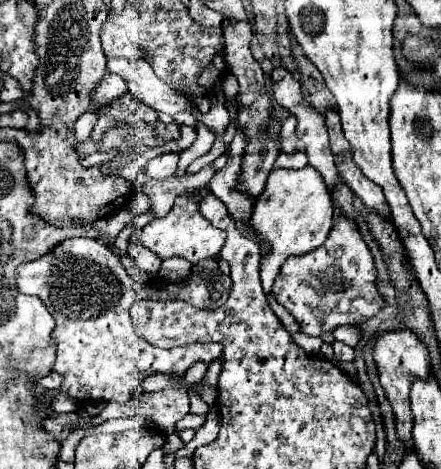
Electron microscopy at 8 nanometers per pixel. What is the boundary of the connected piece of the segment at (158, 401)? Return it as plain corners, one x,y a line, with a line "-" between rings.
165,388
165,390
157,390
157,392
145,392
139,398
139,416
155,422
159,426
159,430
163,430
165,434
173,434
175,422
179,422
187,412
189,412
189,396
185,390

